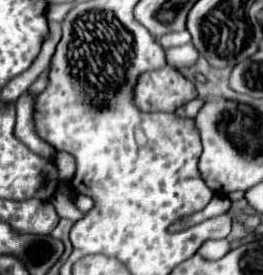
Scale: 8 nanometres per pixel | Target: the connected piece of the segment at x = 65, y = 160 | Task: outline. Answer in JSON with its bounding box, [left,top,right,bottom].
[56,153,74,181]

